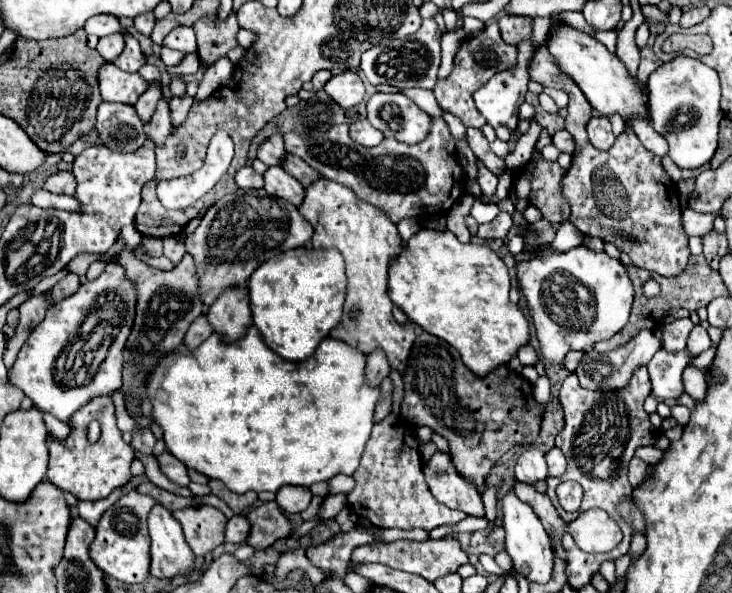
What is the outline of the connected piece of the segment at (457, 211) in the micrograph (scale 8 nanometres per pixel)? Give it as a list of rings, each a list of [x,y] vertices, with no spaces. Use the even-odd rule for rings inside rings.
[[[464,194],[464,196],[452,206],[452,210],[446,214],[448,230],[450,230],[452,234],[456,234],[460,242],[470,242],[470,238],[472,238],[470,232],[468,232],[468,228],[466,228],[466,224],[464,224],[466,216],[468,216],[470,210],[472,210],[472,204],[474,204],[474,196]]]

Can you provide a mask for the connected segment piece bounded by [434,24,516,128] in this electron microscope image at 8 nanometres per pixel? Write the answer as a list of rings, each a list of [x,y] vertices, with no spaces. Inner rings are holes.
[[[488,24],[484,28],[484,32],[476,38],[466,38],[462,44],[460,44],[460,50],[454,58],[454,70],[450,74],[450,78],[446,80],[438,80],[436,88],[434,88],[434,96],[438,100],[438,106],[444,110],[444,112],[452,112],[456,114],[464,126],[472,126],[472,128],[482,128],[486,124],[484,116],[476,110],[474,106],[474,100],[472,100],[472,94],[484,86],[496,72],[502,72],[506,68],[510,68],[512,64],[516,62],[516,46],[512,44],[506,44],[500,36],[500,30],[498,30],[498,24]]]

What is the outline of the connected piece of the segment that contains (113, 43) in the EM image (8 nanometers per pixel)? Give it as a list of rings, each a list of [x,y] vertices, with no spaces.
[[[122,34],[104,36],[104,38],[100,38],[96,50],[100,52],[100,56],[102,56],[106,62],[112,62],[112,60],[118,58],[120,52],[124,50],[124,36],[122,36]]]

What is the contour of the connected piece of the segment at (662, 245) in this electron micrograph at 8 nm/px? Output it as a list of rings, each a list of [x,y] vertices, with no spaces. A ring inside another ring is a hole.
[[[544,48],[534,52],[530,64],[530,78],[542,86],[552,86],[568,92],[568,116],[566,130],[576,142],[572,166],[562,178],[562,192],[570,204],[570,222],[584,236],[596,236],[604,242],[612,242],[618,252],[632,258],[638,268],[656,272],[660,276],[678,276],[690,258],[688,236],[682,228],[682,208],[678,200],[678,188],[664,172],[660,158],[648,152],[636,134],[626,128],[616,137],[608,151],[596,150],[586,134],[586,124],[592,117],[592,107],[578,84],[560,72],[556,60]],[[616,232],[626,232],[634,240],[626,240]]]

